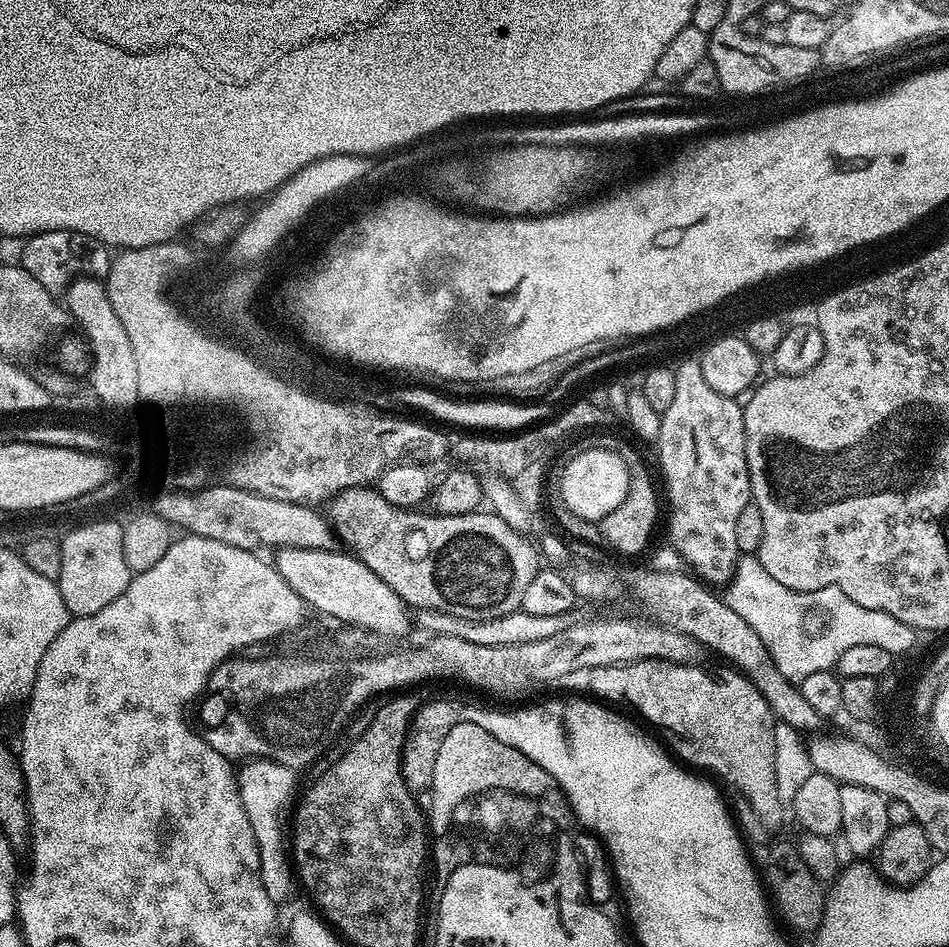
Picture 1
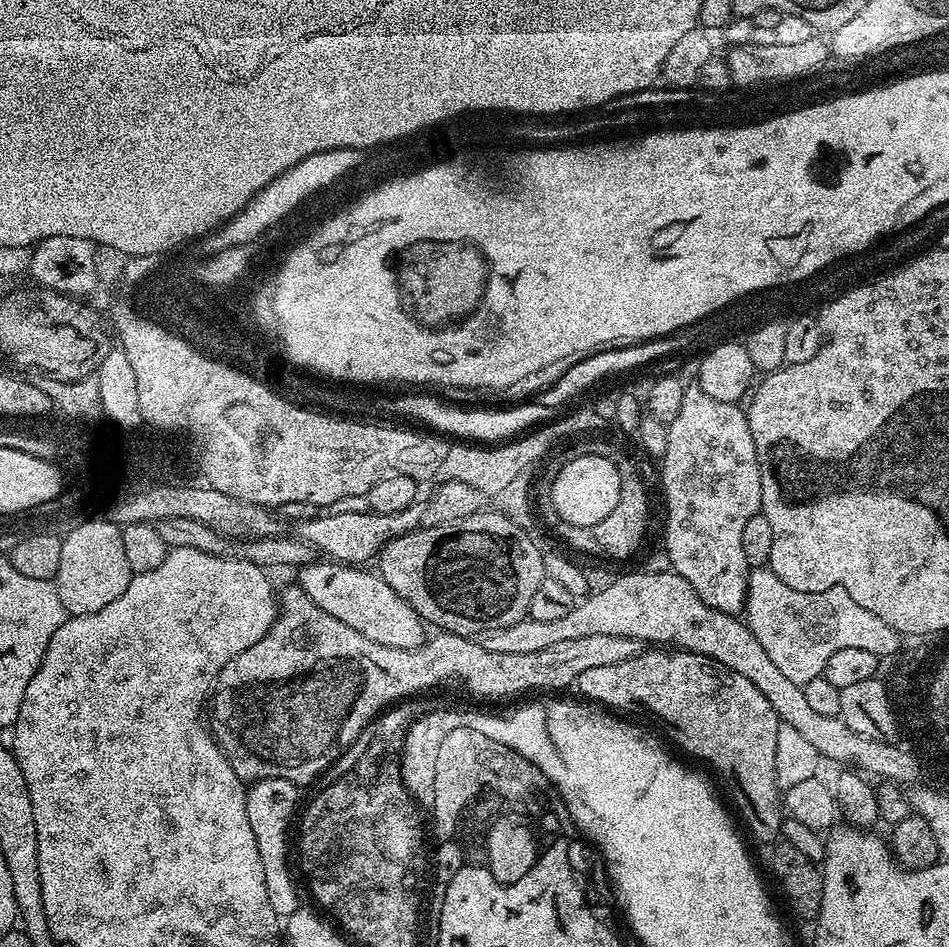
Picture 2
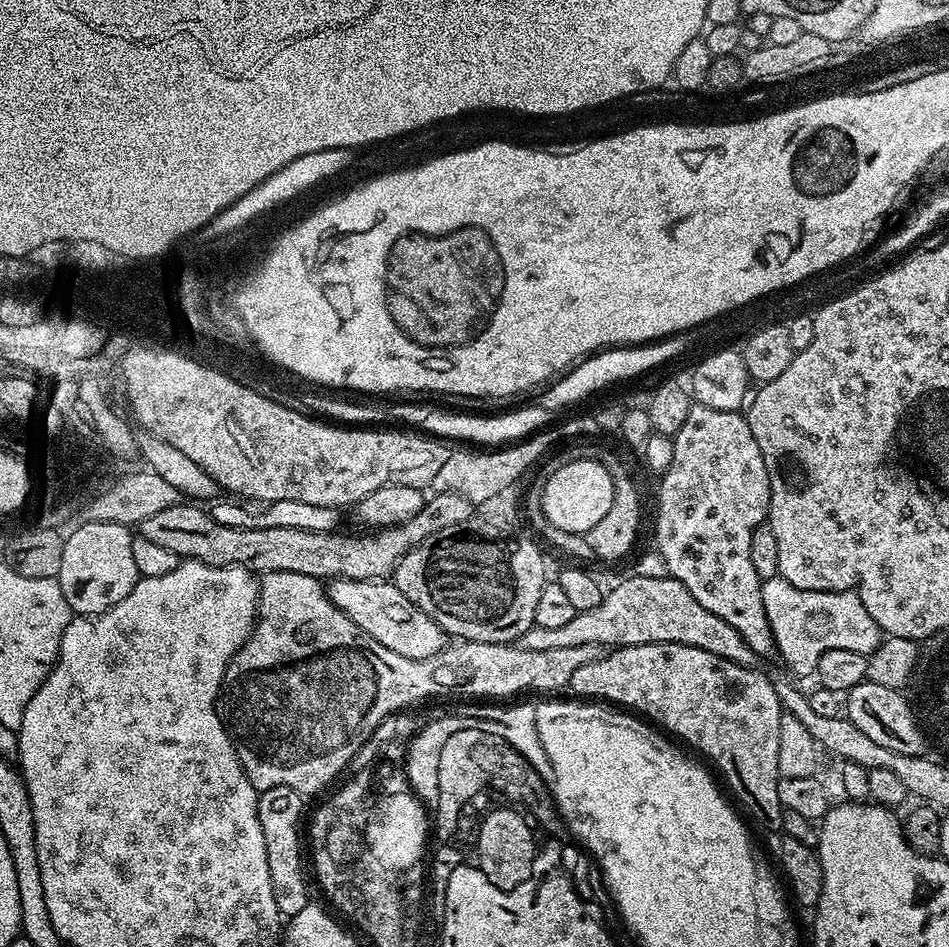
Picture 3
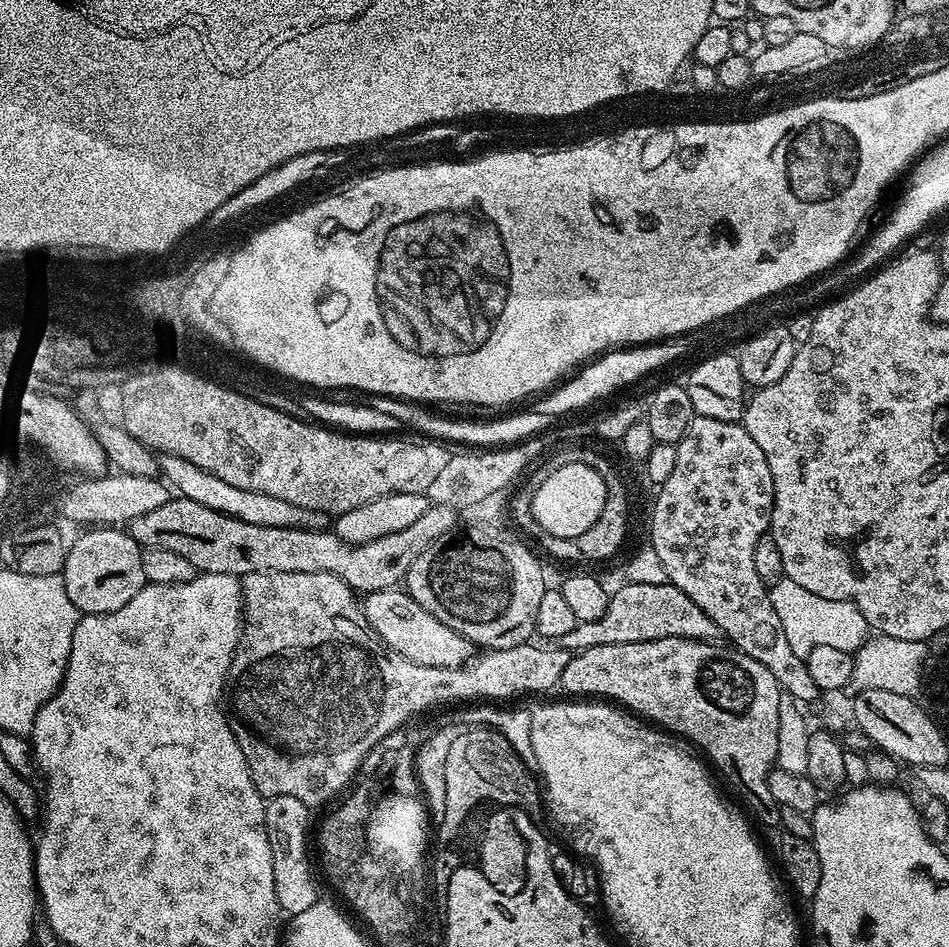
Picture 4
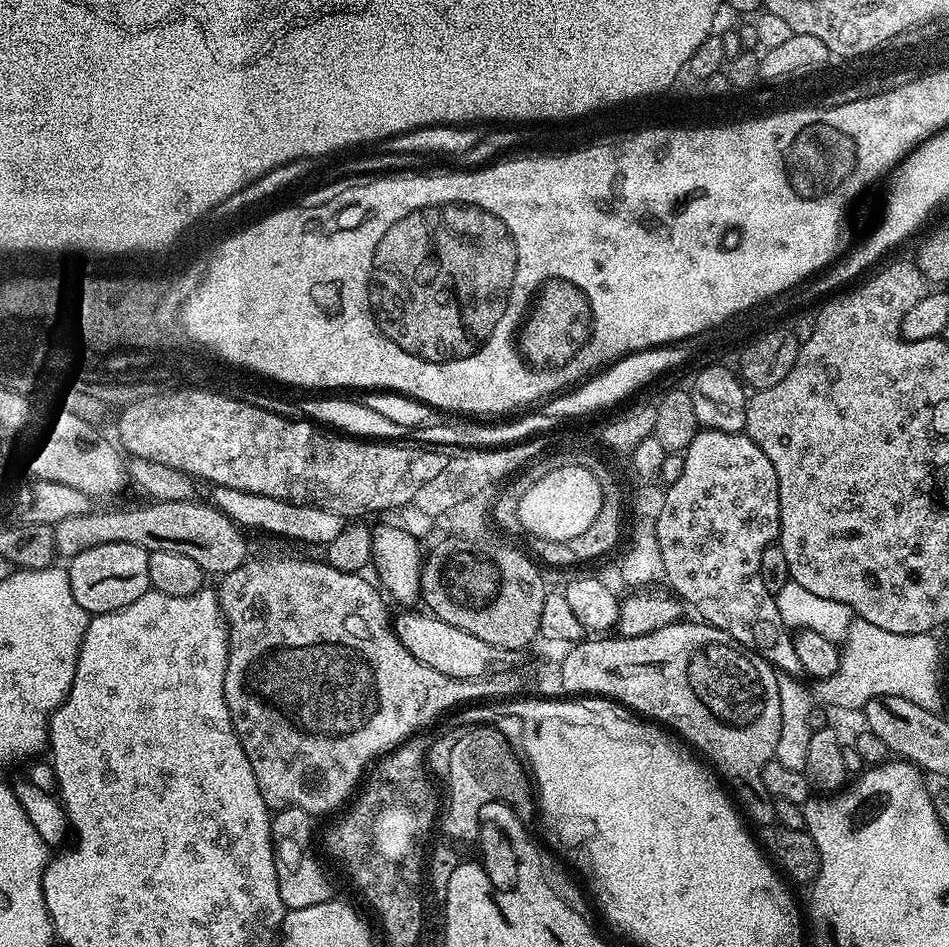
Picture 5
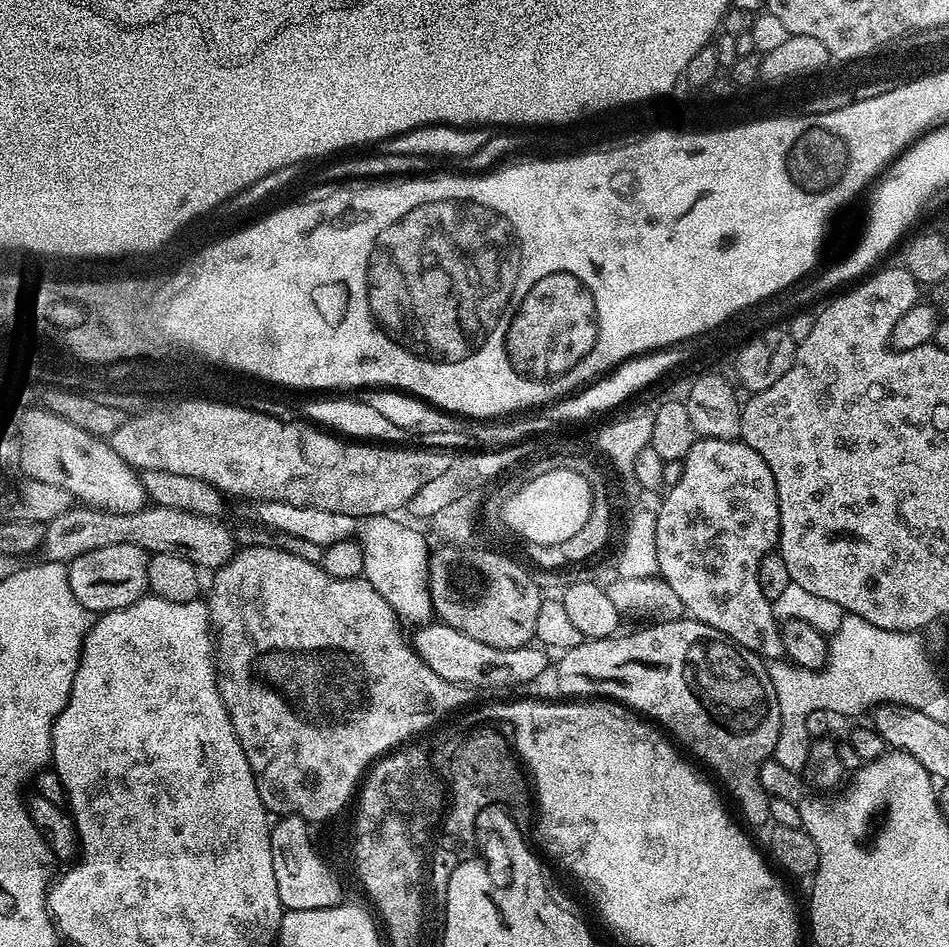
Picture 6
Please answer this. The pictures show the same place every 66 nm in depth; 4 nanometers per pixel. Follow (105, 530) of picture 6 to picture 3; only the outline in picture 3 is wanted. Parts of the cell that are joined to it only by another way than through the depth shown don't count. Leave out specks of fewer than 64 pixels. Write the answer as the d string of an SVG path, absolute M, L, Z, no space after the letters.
M437 492L430 495L426 502L421 503L418 514L406 522L391 528L381 528L369 531L369 536L343 536L340 530L317 530L315 528L235 528L232 524L223 524L215 520L208 512L203 512L203 507L192 502L181 502L170 506L170 510L162 510L146 518L138 525L139 535L150 538L165 550L171 550L173 554L184 560L200 560L210 566L234 566L245 568L253 574L265 572L289 572L290 574L306 574L321 582L334 580L382 580L387 581L395 573L398 562L414 546L418 546L430 534L438 534L438 530L446 530L446 526L455 526L460 522L466 522L474 513L474 505L462 496L461 493Z

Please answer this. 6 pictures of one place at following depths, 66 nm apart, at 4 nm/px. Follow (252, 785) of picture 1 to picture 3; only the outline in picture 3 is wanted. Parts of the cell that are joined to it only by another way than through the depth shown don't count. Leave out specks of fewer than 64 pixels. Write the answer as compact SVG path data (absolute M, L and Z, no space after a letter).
M274 786L270 790L259 793L258 822L262 826L262 838L266 838L266 862L270 862L270 886L274 886L274 902L278 902L278 910L281 917L290 918L298 914L298 910L306 910L310 902L308 896L308 884L304 881L304 868L306 872L306 860L300 857L300 836L302 840L302 824L300 828L300 815L304 812L305 797L298 795L290 786Z

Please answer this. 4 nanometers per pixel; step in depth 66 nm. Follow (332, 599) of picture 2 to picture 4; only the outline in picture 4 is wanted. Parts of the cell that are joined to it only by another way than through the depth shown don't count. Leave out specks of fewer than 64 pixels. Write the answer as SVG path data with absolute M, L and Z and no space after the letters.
M387 588L370 592L363 597L362 607L368 625L387 648L393 648L402 658L422 666L435 668L458 668L468 663L474 655L474 646L458 630L450 630L446 622L438 622L430 610L418 606L407 591Z

